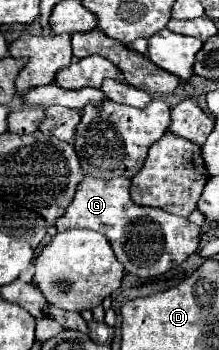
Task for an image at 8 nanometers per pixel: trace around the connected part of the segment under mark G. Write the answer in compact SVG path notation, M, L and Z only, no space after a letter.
M84 177L76 187L76 197L66 213L54 223L58 231L92 229L108 237L124 271L134 277L156 277L186 261L200 243L202 229L188 223L186 217L170 215L162 209L140 207L130 199L130 179L94 179Z

